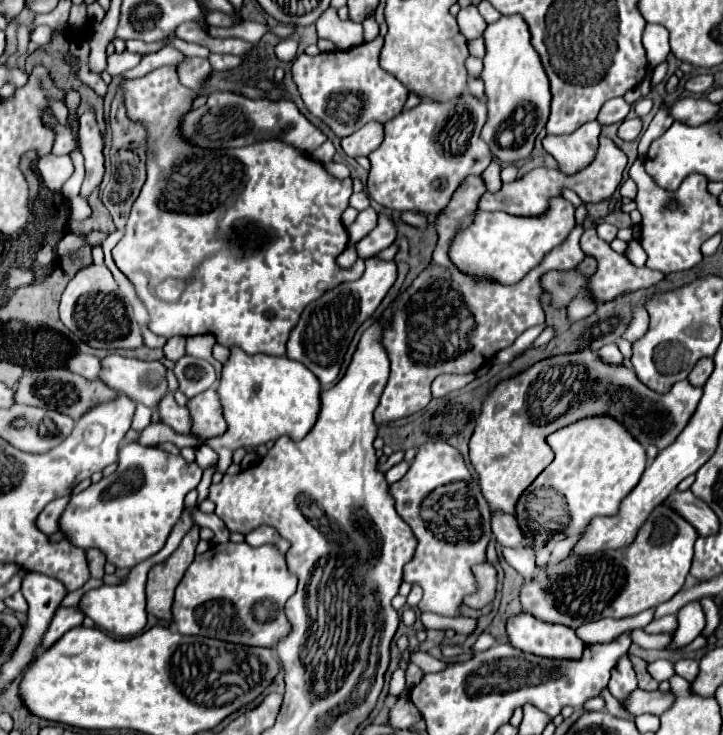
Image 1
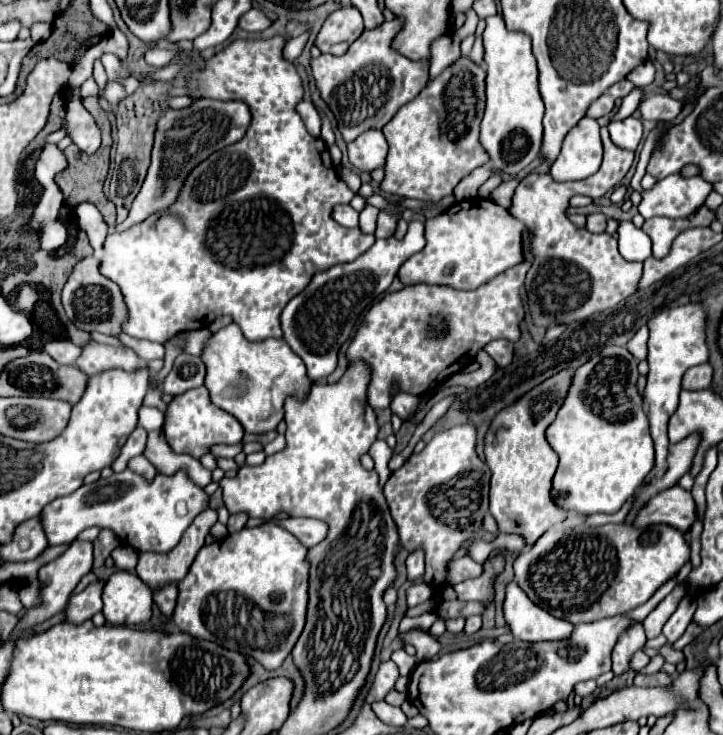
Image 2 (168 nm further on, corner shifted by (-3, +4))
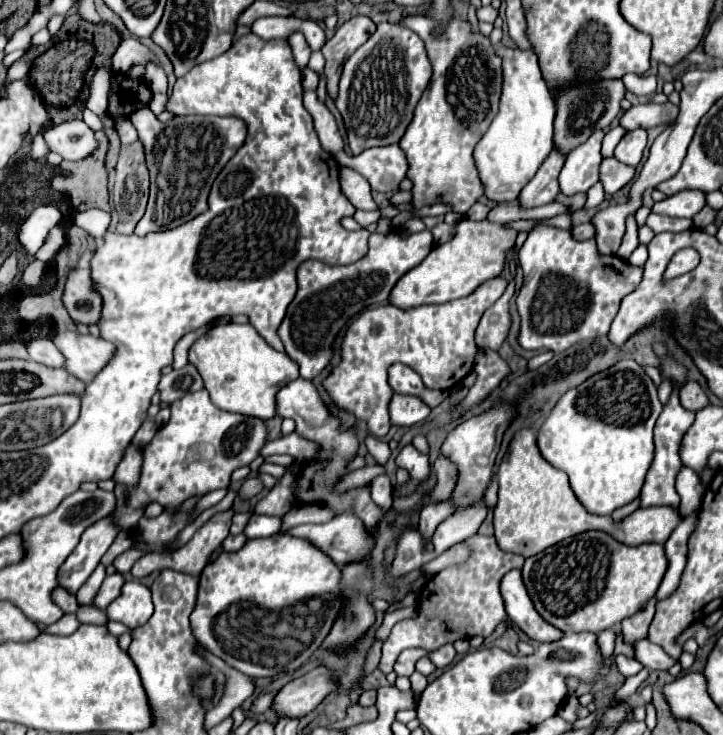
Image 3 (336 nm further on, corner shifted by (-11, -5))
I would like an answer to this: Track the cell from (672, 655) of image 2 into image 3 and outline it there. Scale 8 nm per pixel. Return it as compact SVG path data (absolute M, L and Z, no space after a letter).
M647 638L637 640L633 644L633 652L635 652L635 660L649 670L669 670L669 666L673 666L675 662L661 650L661 646L655 646Z

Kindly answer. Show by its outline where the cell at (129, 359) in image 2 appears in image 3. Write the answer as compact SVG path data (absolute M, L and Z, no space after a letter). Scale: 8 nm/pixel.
M57 332L53 344L65 356L65 370L89 384L111 360L113 344L81 332Z

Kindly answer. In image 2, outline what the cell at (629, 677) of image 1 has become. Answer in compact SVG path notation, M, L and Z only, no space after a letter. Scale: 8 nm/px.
M641 623L633 625L627 633L623 633L623 637L619 637L619 641L613 649L613 673L617 677L629 669L631 657L635 655L635 651L643 649L645 643L647 643L647 637L645 637Z

